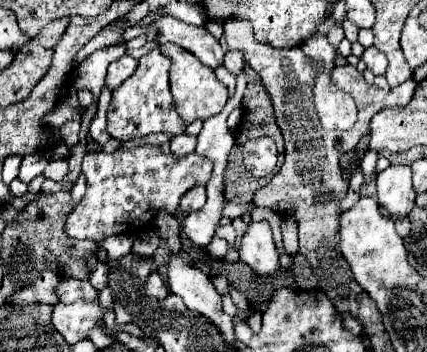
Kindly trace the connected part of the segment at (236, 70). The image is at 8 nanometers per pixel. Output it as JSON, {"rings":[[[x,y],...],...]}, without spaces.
{"rings":[[[227,51],[223,65],[225,65],[225,67],[229,69],[229,73],[233,73],[235,77],[241,75],[241,71],[243,71],[243,57],[241,57],[241,53],[239,53],[239,51]]]}

